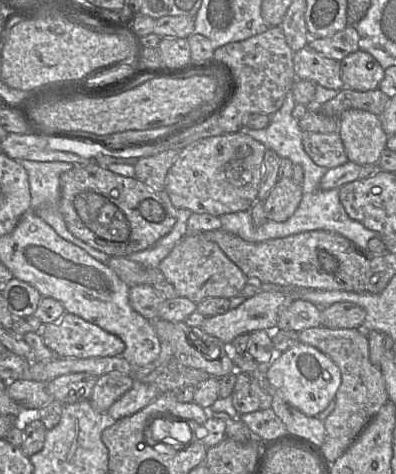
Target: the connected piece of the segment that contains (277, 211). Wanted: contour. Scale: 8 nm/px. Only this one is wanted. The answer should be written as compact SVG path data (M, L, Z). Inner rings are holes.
M292 178L280 179L264 201L264 211L268 221L284 222L293 215L302 199L302 186L297 185Z

